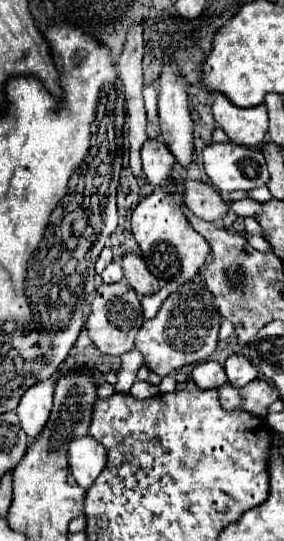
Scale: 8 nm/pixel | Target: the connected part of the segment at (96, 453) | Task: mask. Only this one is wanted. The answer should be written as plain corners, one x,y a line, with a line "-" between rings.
91,436
75,438
69,446
69,470
77,484
87,490
107,464
105,448

